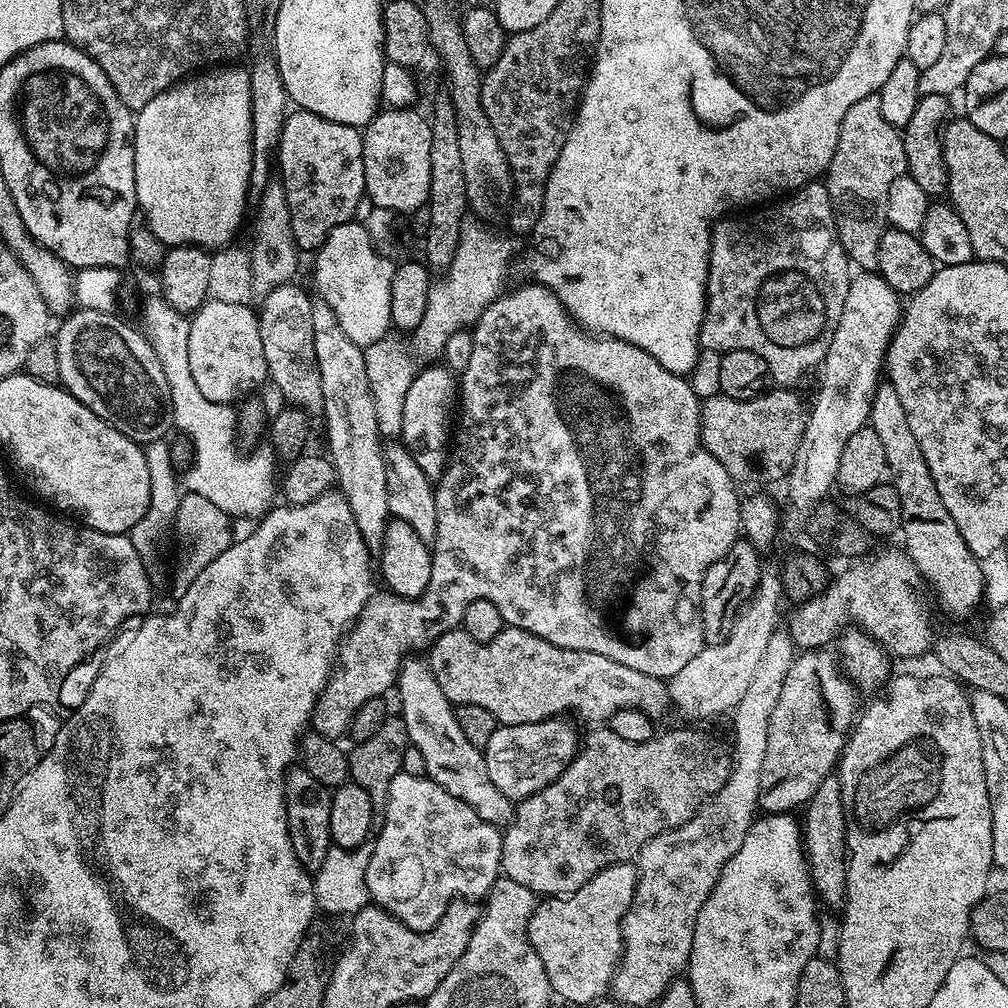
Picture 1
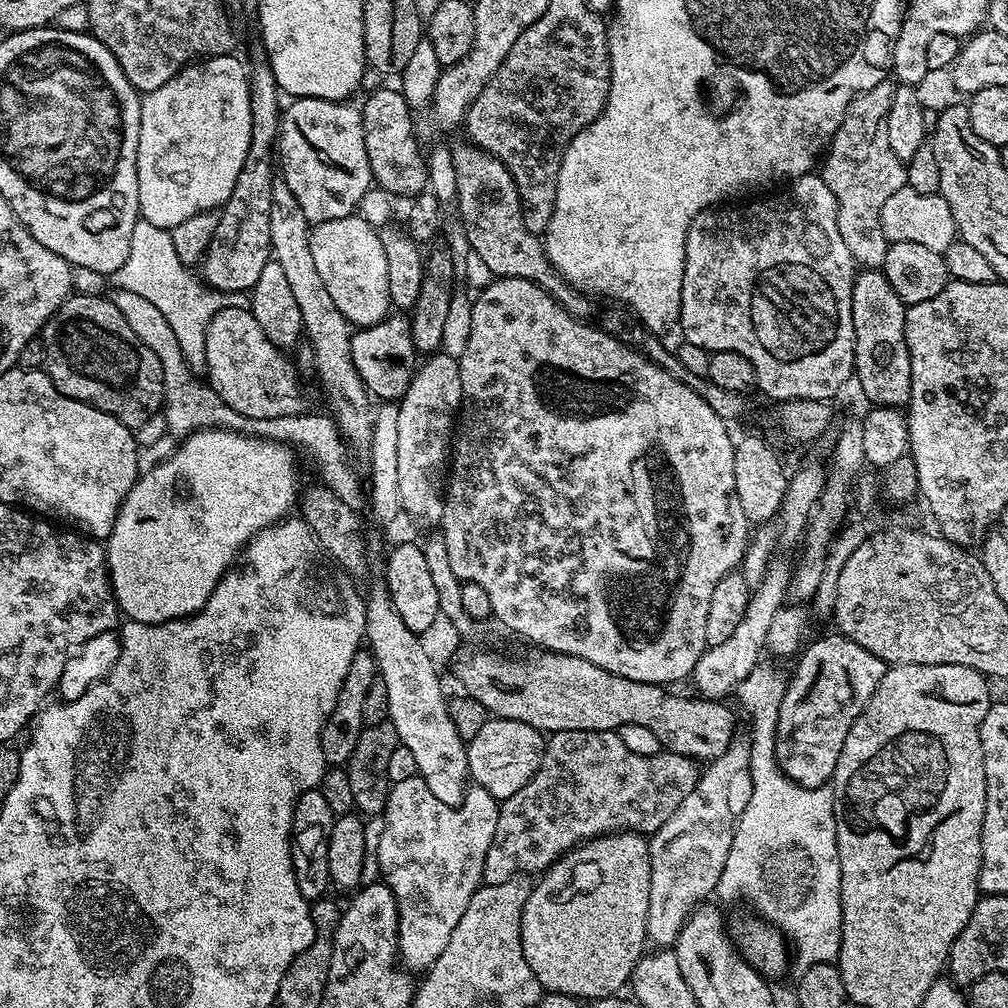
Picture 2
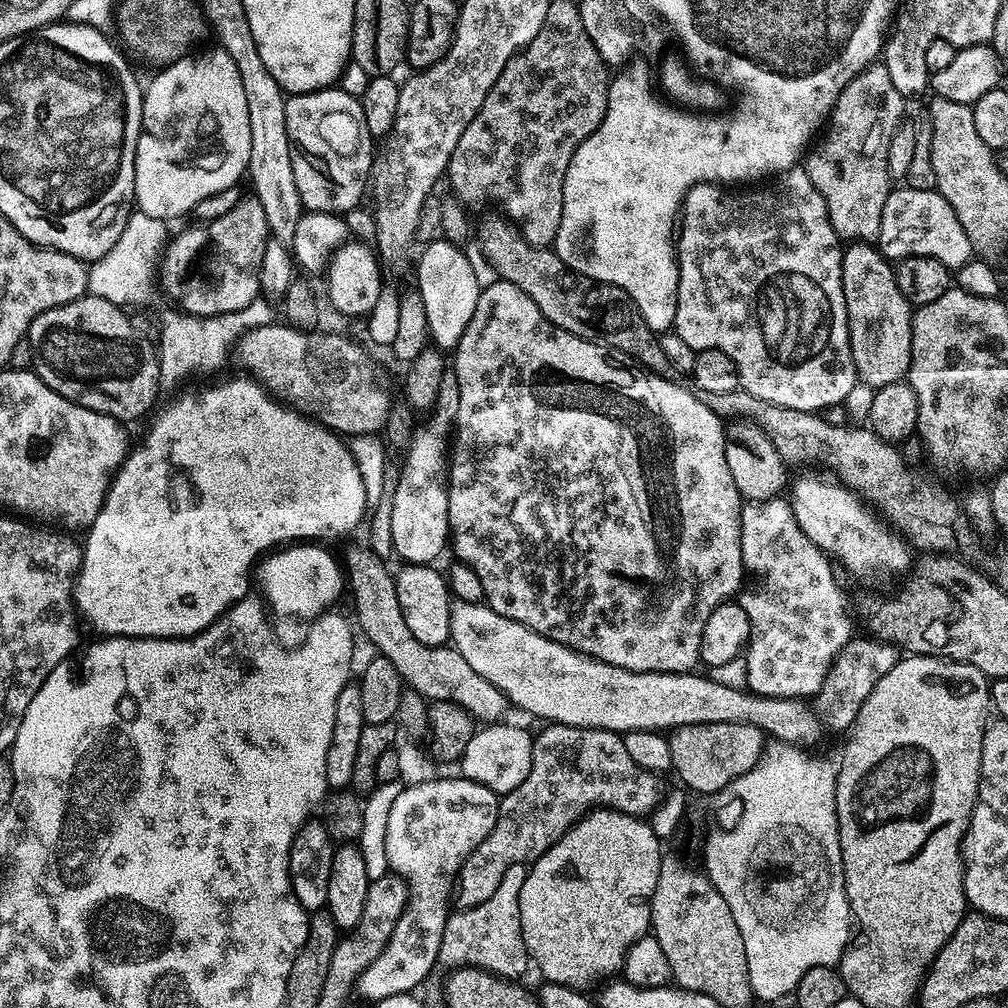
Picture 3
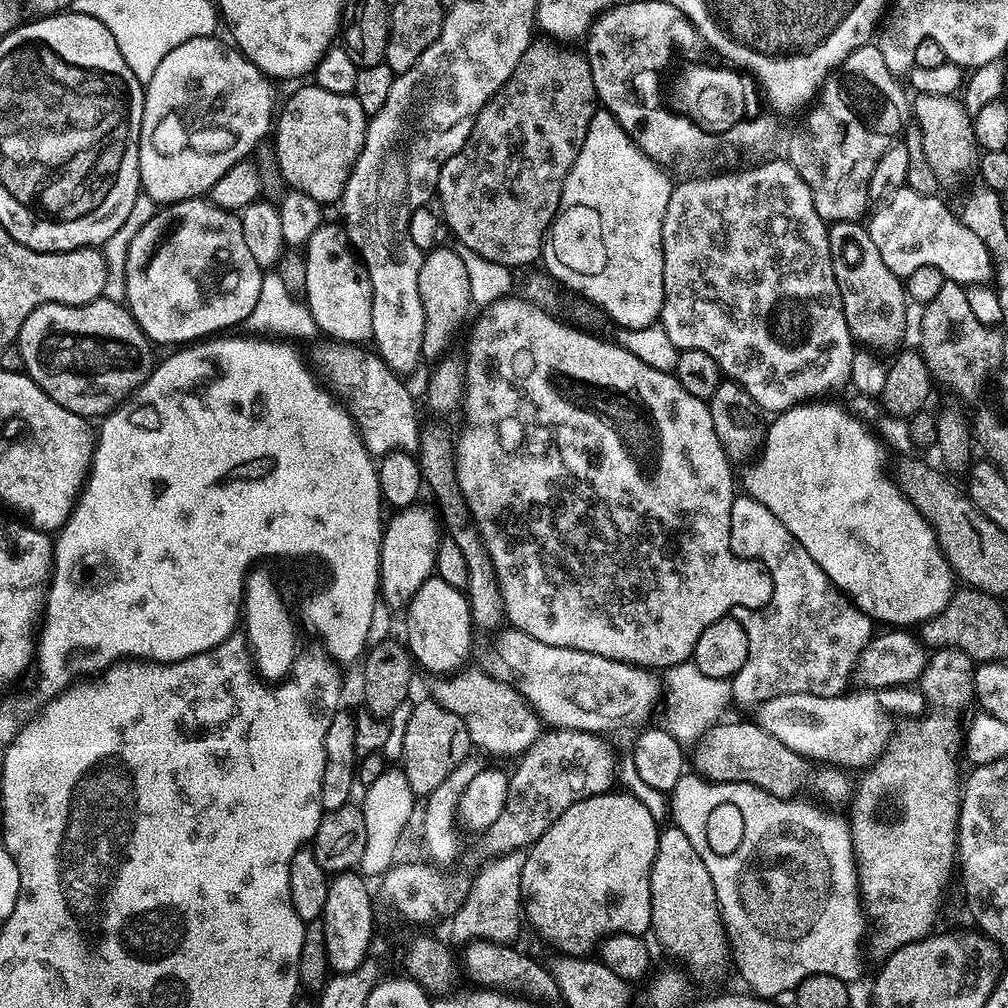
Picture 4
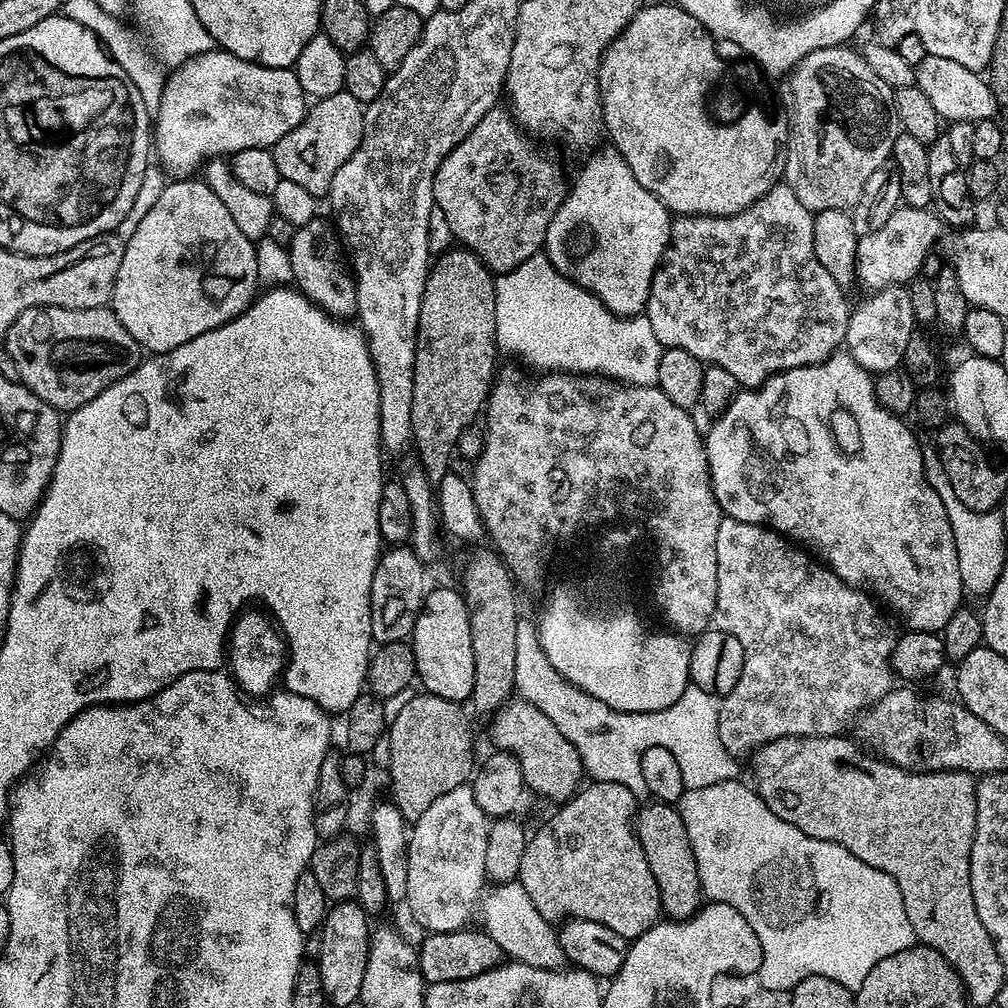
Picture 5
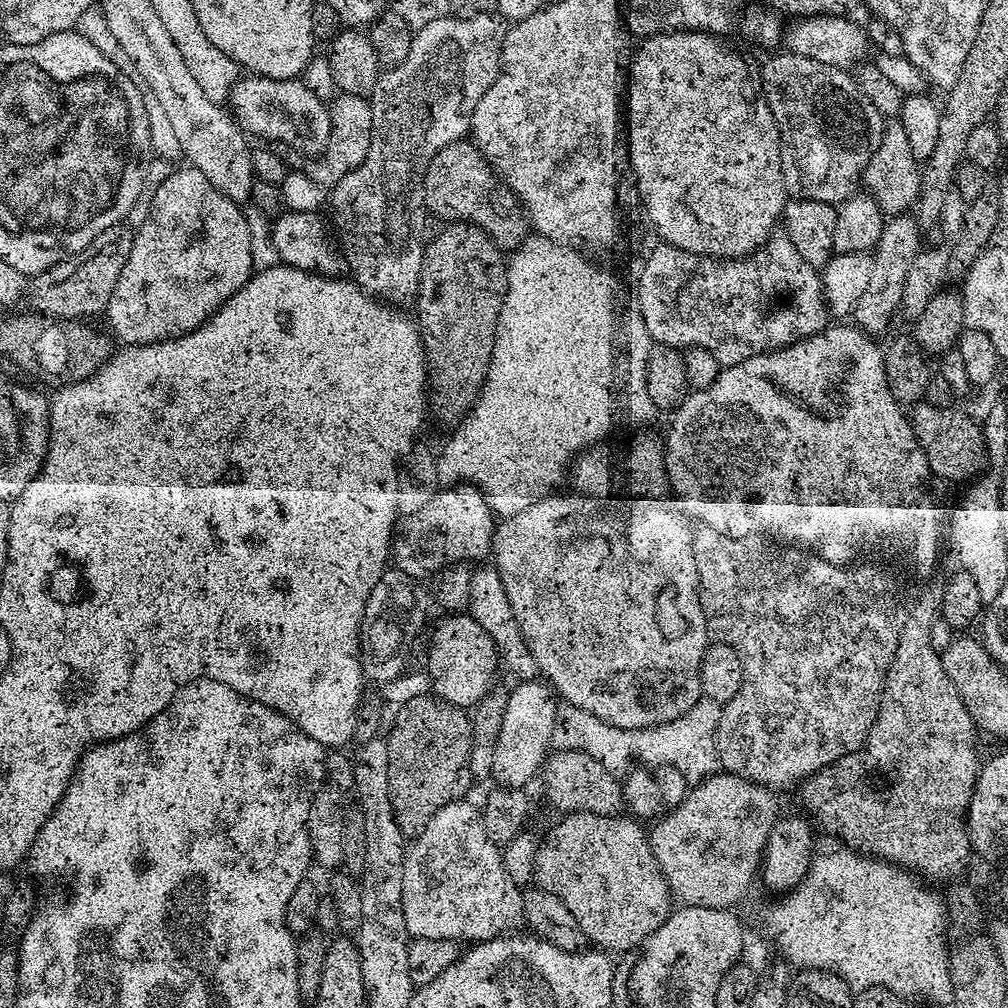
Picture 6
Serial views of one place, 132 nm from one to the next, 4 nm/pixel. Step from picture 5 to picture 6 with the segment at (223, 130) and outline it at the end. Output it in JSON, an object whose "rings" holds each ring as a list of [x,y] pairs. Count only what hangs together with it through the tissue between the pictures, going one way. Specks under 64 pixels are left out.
{"rings":[[[241,75],[231,89],[230,112],[249,137],[261,136],[264,142],[281,140],[294,151],[305,152],[305,157],[319,156],[328,145],[332,129],[329,105],[312,94],[299,79],[275,80],[269,76]]]}

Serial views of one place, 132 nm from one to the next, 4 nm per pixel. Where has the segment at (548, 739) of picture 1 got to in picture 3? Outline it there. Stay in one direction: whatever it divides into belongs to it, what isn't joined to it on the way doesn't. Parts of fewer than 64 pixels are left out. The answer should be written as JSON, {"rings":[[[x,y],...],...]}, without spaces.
{"rings":[[[497,722],[475,729],[466,742],[466,750],[458,761],[459,775],[465,780],[473,780],[482,786],[486,786],[492,792],[503,794],[522,786],[526,782],[526,774],[530,774],[532,765],[533,733],[519,728],[509,722]]]}

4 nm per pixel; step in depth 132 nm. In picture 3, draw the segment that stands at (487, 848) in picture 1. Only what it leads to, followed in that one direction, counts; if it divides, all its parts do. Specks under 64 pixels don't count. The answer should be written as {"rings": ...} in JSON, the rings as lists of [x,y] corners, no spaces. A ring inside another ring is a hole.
{"rings":[[[437,778],[421,784],[409,784],[403,787],[394,801],[386,827],[386,858],[389,869],[394,870],[395,875],[403,878],[408,885],[408,905],[402,910],[397,925],[390,934],[390,942],[386,942],[382,954],[378,954],[378,958],[374,958],[374,962],[370,962],[366,970],[362,970],[354,983],[355,991],[360,991],[364,1000],[377,1002],[390,998],[391,995],[415,993],[415,988],[431,974],[432,967],[437,967],[442,930],[446,930],[450,915],[448,894],[451,886],[453,889],[454,877],[464,864],[464,857],[475,850],[478,842],[482,842],[486,834],[490,834],[490,830],[494,830],[494,822],[500,817],[501,797],[497,793],[473,780],[455,779]],[[420,836],[424,840],[432,840],[432,852],[420,852]]]}

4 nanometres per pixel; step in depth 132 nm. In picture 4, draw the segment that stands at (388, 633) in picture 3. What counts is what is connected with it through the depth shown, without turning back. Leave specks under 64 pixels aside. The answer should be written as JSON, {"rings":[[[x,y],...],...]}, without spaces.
{"rings":[[[471,668],[455,673],[454,678],[437,679],[440,681],[437,682],[436,680],[431,685],[431,699],[437,700],[446,710],[450,710],[463,718],[466,730],[477,749],[485,748],[486,751],[493,752],[496,756],[519,757],[527,752],[536,740],[540,739],[542,735],[540,717],[536,715],[535,708],[520,695],[517,688],[512,687],[507,679],[499,678],[500,680],[495,680],[494,677],[487,676],[486,673],[479,672],[476,668]]]}

